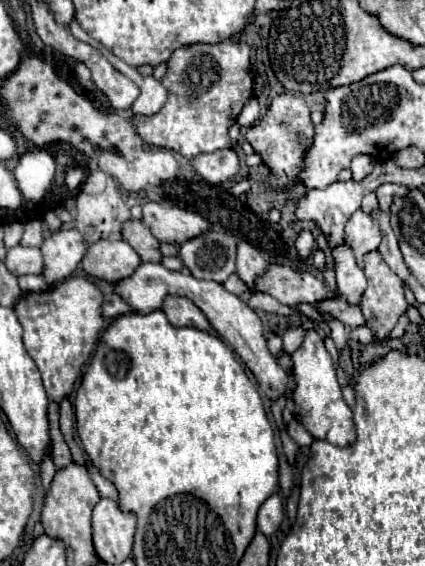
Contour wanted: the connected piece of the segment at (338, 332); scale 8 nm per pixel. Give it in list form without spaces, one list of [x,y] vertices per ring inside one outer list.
[[[324,314],[324,316],[326,316],[326,320],[328,320],[328,324],[330,324],[332,340],[334,340],[334,344],[336,344],[336,348],[338,348],[338,352],[348,350],[348,334],[346,334],[344,324],[342,324],[340,320],[336,320],[336,318],[332,318],[332,316],[328,316],[328,314]]]

